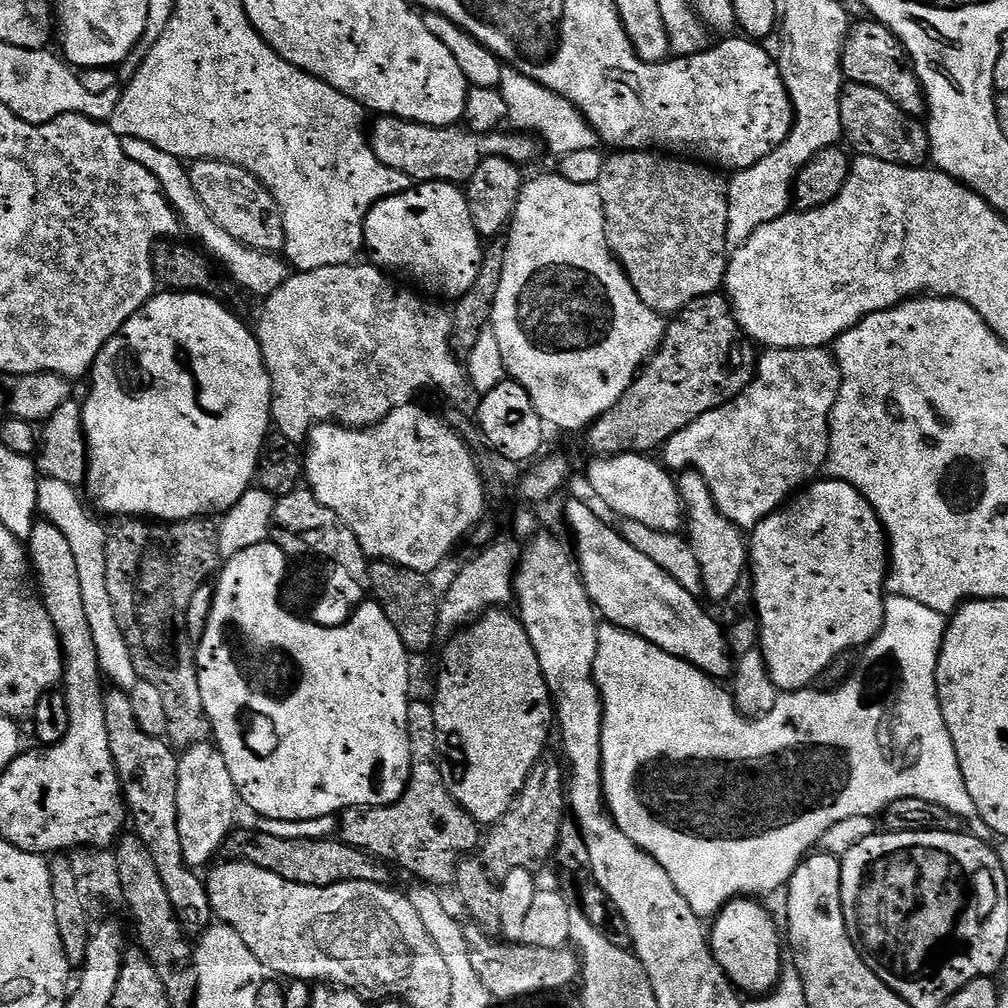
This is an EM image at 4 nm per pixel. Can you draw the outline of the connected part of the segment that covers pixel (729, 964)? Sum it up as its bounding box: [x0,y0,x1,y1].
[710,898,782,998]

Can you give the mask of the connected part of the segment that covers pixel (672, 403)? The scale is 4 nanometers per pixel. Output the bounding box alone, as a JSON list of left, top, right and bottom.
[588,294,754,457]

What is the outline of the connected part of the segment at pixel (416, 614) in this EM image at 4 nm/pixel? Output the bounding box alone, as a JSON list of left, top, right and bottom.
[368,561,437,653]

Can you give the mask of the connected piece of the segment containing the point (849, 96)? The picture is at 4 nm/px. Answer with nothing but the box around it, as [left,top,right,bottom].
[840,83,930,168]

